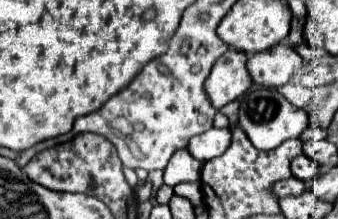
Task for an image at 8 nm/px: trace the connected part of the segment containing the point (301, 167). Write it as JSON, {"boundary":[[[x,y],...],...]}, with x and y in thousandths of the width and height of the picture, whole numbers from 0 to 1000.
{"boundary":[[[899,699],[864,726],[858,781],[864,781],[870,808],[882,808],[882,817],[893,817],[893,826],[905,826],[905,836],[923,836],[929,808],[941,799],[941,763],[935,763],[935,744],[917,735],[917,717],[899,708]]]}

